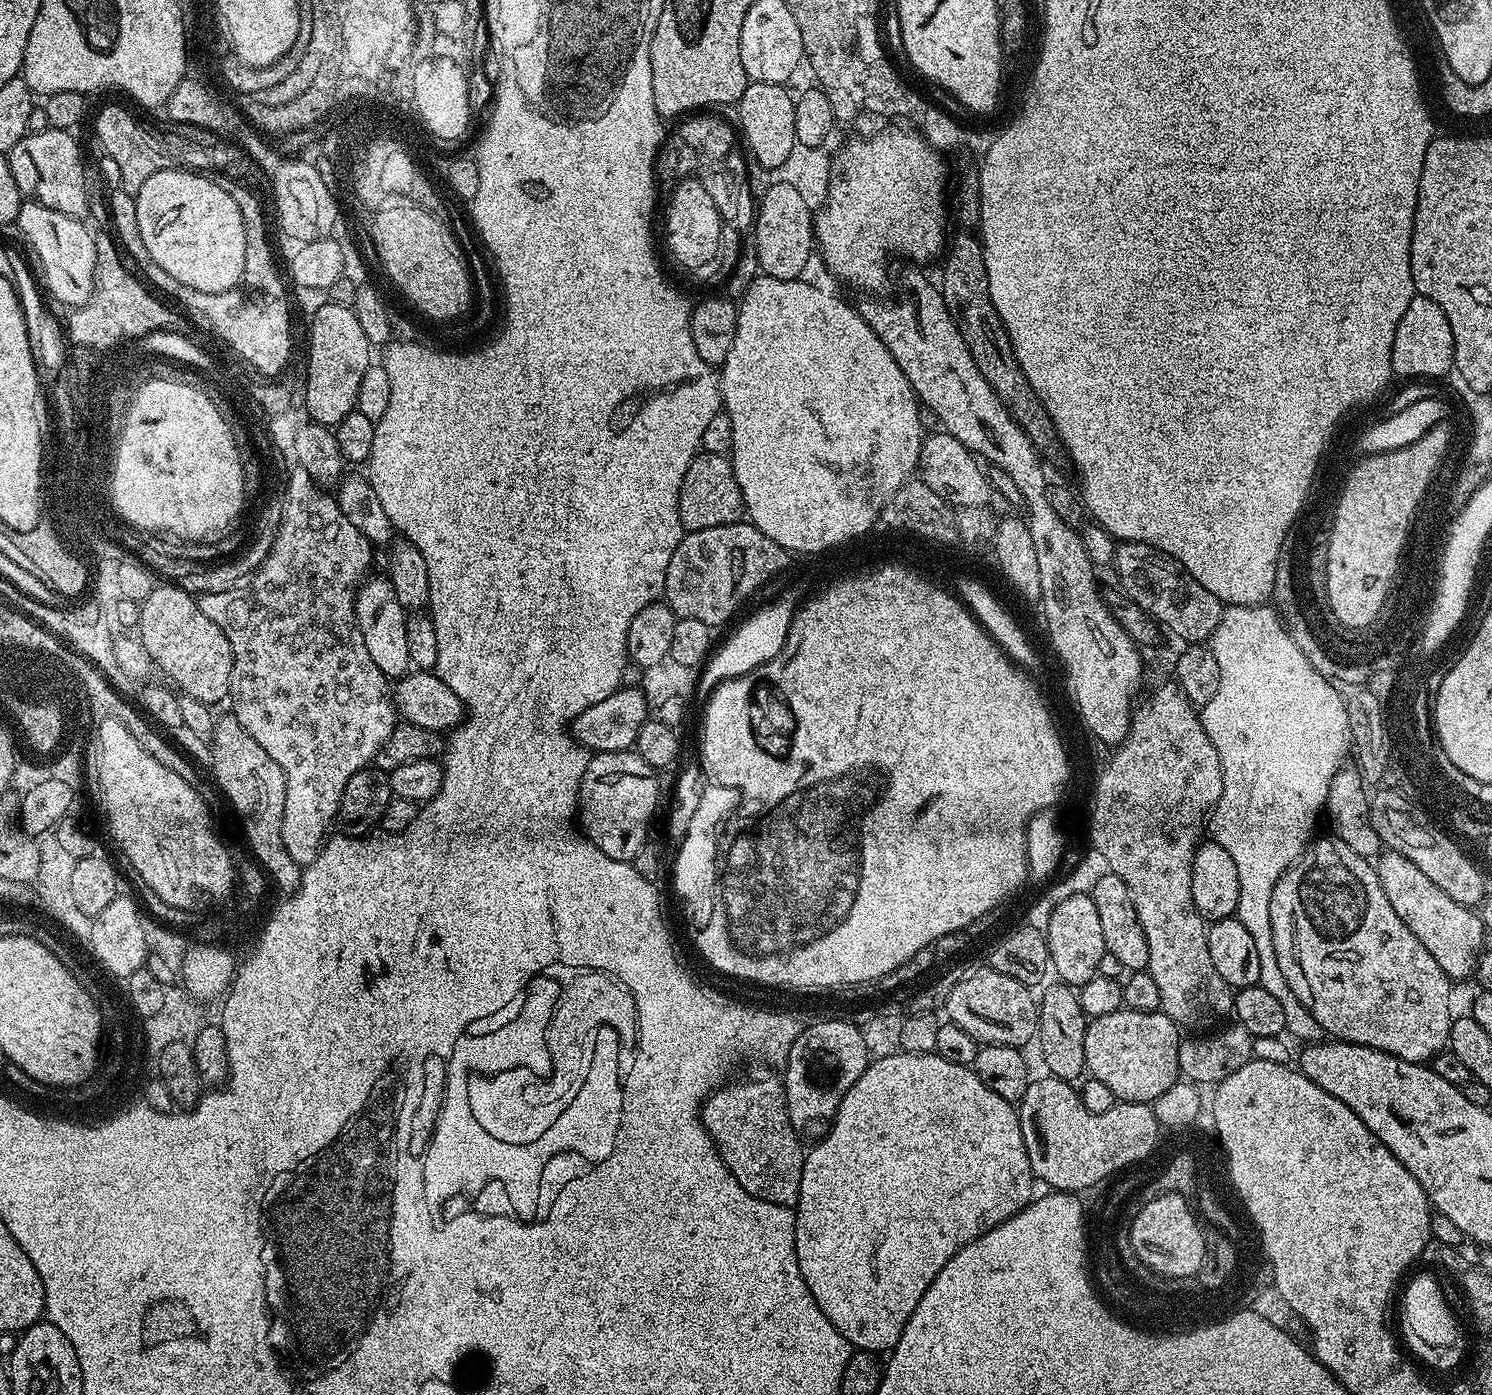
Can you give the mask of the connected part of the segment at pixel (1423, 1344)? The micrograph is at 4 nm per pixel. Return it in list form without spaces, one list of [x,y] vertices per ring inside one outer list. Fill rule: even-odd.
[[[1428,1272],[1418,1273],[1407,1284],[1400,1306],[1402,1334],[1410,1354],[1412,1352],[1420,1361],[1442,1372],[1456,1367],[1464,1354],[1467,1355],[1464,1332],[1434,1275]]]

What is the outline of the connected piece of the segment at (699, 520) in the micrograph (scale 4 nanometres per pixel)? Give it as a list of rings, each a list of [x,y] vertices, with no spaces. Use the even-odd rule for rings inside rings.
[[[699,451],[682,478],[678,510],[689,532],[706,530],[710,526],[735,524],[745,515],[742,490],[734,478],[731,459],[727,455],[719,456],[713,452]]]

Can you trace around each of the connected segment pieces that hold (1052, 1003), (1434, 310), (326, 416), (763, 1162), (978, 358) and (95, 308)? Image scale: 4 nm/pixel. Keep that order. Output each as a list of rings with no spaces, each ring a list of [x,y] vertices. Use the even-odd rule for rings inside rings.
[[[1063,982],[1049,983],[1038,996],[1038,1045],[1040,1056],[1049,1073],[1060,1080],[1076,1082],[1085,1075],[1086,1030],[1089,1017],[1085,1016],[1075,987]]]
[[[1413,296],[1394,334],[1393,373],[1397,377],[1408,376],[1404,378],[1430,378],[1426,376],[1444,376],[1447,372],[1451,373],[1453,368],[1454,334],[1450,330],[1450,322],[1446,322],[1446,314],[1442,314],[1442,306],[1425,296]]]
[[[324,302],[312,316],[312,329],[306,346],[314,353],[314,367],[305,390],[305,410],[317,424],[335,426],[357,407],[360,387],[368,376],[368,363],[372,360],[373,345],[368,343],[365,331],[355,311],[346,304]]]
[[[779,1079],[734,1080],[715,1089],[704,1101],[700,1109],[704,1129],[746,1194],[754,1194],[762,1202],[795,1209],[802,1190],[806,1148],[800,1145],[801,1137],[790,1122],[784,1085]]]
[[[972,234],[951,237],[943,257],[944,284],[942,291],[944,301],[978,366],[982,370],[982,378],[998,394],[998,398],[1008,407],[1008,413],[1015,418],[1018,426],[1028,437],[1037,452],[1047,454],[1052,447],[1057,447],[1056,427],[1052,424],[1048,412],[1042,402],[1034,394],[1030,382],[1026,382],[1026,374],[1022,374],[1022,366],[1012,349],[1008,332],[1004,329],[998,310],[994,310],[994,302],[990,298],[990,282],[986,278],[984,265],[984,245]]]
[[[96,236],[96,261],[94,263],[94,280],[98,283],[96,300],[78,312],[72,318],[72,334],[74,338],[92,346],[108,346],[114,342],[120,330],[130,328],[134,332],[142,332],[154,326],[176,326],[174,310],[163,300],[156,299],[141,279],[126,270],[118,254],[115,241],[109,236]],[[168,306],[168,307],[167,307]]]

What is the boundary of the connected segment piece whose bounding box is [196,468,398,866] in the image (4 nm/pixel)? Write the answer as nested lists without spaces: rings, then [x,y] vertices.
[[[297,468],[289,473],[285,487],[289,491],[289,498],[284,530],[280,535],[280,540],[277,540],[272,558],[268,560],[268,564],[264,566],[264,571],[260,572],[260,576],[257,576],[255,580],[253,588],[256,589],[256,596],[251,596],[246,603],[239,587],[235,586],[224,588],[220,592],[205,591],[196,596],[196,601],[198,602],[198,610],[202,610],[202,614],[206,614],[206,618],[210,618],[210,622],[214,622],[214,626],[218,626],[218,630],[222,630],[222,634],[226,634],[226,638],[230,642],[232,673],[230,674],[228,695],[230,705],[232,704],[231,715],[236,716],[238,722],[242,722],[246,734],[250,734],[250,738],[254,738],[254,742],[258,742],[258,746],[262,746],[262,750],[266,750],[266,754],[270,754],[270,758],[274,758],[274,762],[278,762],[278,766],[282,766],[284,771],[282,840],[296,864],[307,866],[320,857],[320,851],[324,849],[324,841],[329,839],[330,833],[333,831],[333,829],[331,830],[332,824],[334,828],[334,821],[340,810],[342,790],[346,788],[346,782],[350,782],[350,778],[354,778],[354,774],[358,774],[358,770],[367,768],[373,763],[380,748],[396,728],[398,713],[390,680],[384,676],[382,670],[370,658],[355,616],[356,592],[369,575],[370,569],[368,567],[372,564],[374,545],[347,520],[346,514],[342,514],[342,510],[336,505],[335,495],[329,494],[316,484],[314,478],[310,478],[310,474],[306,474],[306,470]]]

